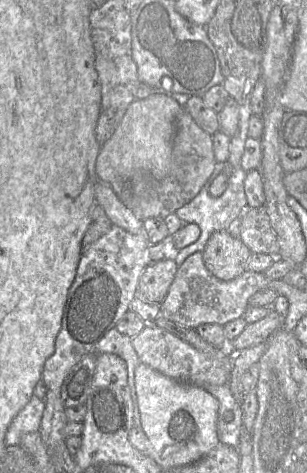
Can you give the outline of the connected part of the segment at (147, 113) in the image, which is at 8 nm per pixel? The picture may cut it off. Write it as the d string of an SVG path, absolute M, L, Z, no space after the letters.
M154 93L144 99L135 99L128 106L113 135L100 147L95 164L98 181L109 186L120 184L131 178L134 173L149 173L156 179L166 177L170 170L176 121L183 109L184 107L169 94Z

